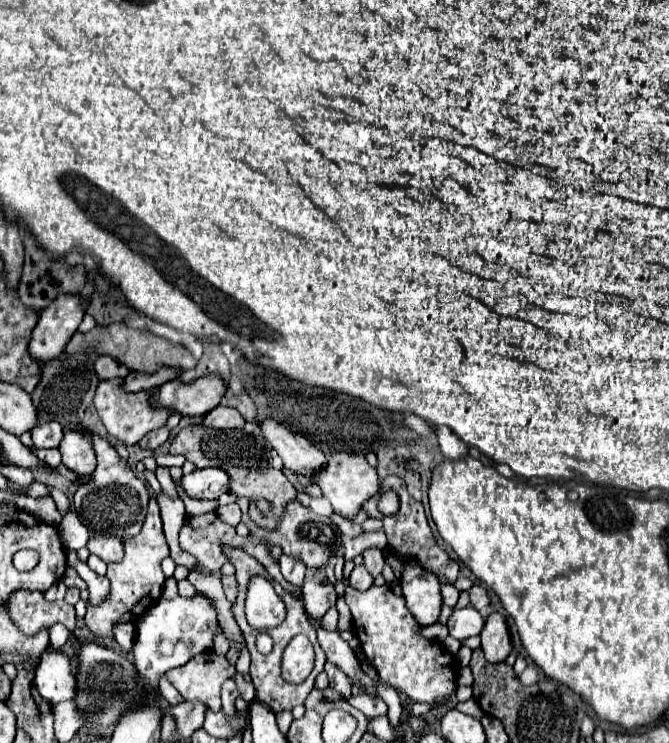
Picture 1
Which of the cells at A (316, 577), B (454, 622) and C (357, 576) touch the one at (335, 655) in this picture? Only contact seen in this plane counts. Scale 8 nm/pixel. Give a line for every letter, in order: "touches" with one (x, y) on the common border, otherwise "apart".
A: touches (314, 617)
B: apart
C: apart

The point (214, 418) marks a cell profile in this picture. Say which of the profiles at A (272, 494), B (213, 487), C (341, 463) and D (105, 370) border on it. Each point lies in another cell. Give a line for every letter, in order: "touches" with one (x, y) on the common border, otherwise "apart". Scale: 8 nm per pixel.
A: touches (222, 428)
B: apart
C: apart
D: apart

